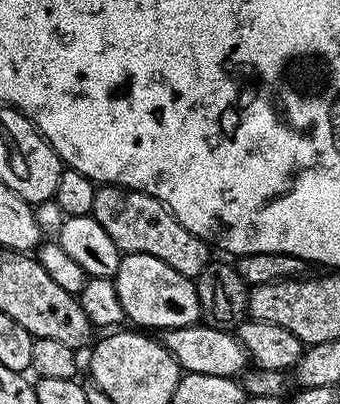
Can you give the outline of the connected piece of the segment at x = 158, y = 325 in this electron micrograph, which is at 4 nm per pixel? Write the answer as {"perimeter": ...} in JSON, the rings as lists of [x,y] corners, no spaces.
{"perimeter":[[[124,254],[113,282],[119,301],[123,303],[126,318],[142,330],[164,331],[196,325],[201,321],[199,295],[194,278],[179,275],[175,267],[167,267],[167,263],[163,263],[163,259],[155,259],[155,255]]]}

